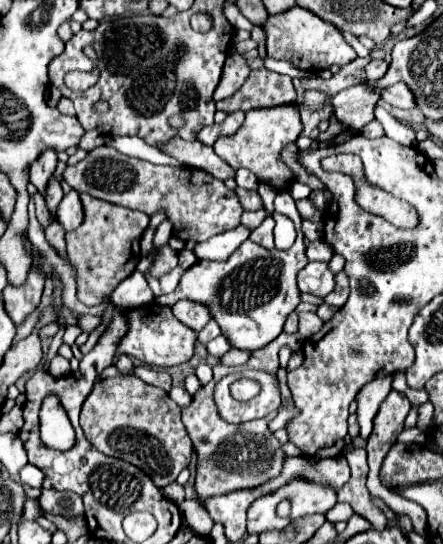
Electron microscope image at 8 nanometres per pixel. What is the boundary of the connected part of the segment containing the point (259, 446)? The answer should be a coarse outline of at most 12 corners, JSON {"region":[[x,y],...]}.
{"region":[[214,385],[182,409],[198,453],[198,503],[276,477],[284,453],[268,423],[220,419]]}

